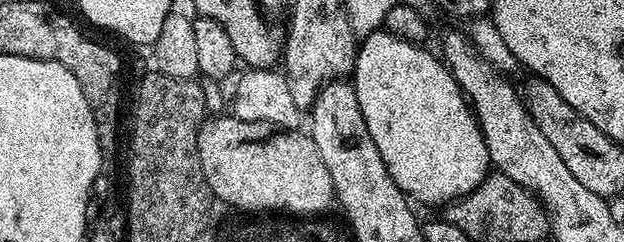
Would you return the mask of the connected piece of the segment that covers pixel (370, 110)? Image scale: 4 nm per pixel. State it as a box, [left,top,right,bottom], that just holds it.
[354,30,490,205]

